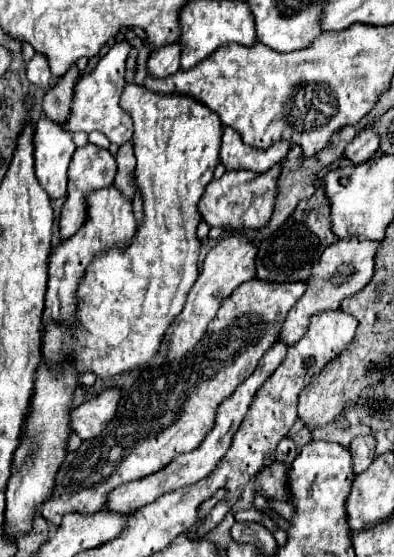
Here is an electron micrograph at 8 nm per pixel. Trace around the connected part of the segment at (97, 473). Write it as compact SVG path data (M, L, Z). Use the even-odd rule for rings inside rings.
M255 278L255 280L251 280L251 282L241 284L241 286L231 294L231 298L225 300L225 302L221 304L221 308L219 308L215 320L209 324L209 332L203 336L203 340L195 346L195 350L193 350L189 356L185 356L181 362L163 364L159 370L157 370L157 368L145 370L145 372L135 380L135 384L121 396L117 414L115 414L115 418L109 422L109 426L105 428L105 432L101 434L101 438L97 436L97 438L93 438L93 440L83 440L83 444L81 444L75 452L69 452L69 454L67 454L65 462L61 464L61 468L59 468L59 472L57 472L57 480L55 480L57 486L55 486L55 492L53 492L53 496L41 506L43 518L59 526L61 520L63 520L63 516L69 514L69 512L85 512L85 514L87 514L87 512L97 512L97 510L101 510L101 508L107 504L109 492L111 492L113 488L117 488L117 486L121 486L121 484L125 484L125 482L131 482L131 480L145 478L145 476L149 476L149 474L153 474L153 472L165 468L177 454L181 454L181 452L191 452L193 448L197 448L197 446L201 444L201 440L205 440L205 436L213 430L215 414L217 414L219 404L221 404L225 398L229 398L229 396L233 394L233 390L235 390L243 380L249 378L249 374L253 374L253 370L255 370L257 362L261 360L261 356L269 350L269 346L271 346L273 342L277 342L277 332L281 330L281 324L283 324L283 320L285 320L289 308L293 308L293 304L297 304L297 300L299 300L303 294L305 294L305 282L281 282L281 284L279 284L279 282L263 282L263 280L257 280L257 278Z

